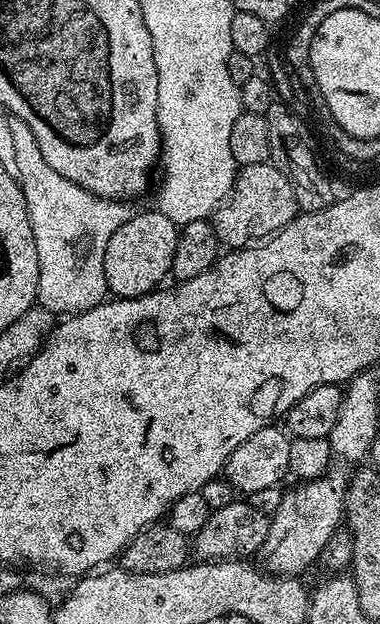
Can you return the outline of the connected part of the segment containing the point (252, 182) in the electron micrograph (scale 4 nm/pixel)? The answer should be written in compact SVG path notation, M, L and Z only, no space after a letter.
M244 165L237 170L230 196L214 210L212 224L219 242L233 251L274 236L299 212L292 183L276 166Z

